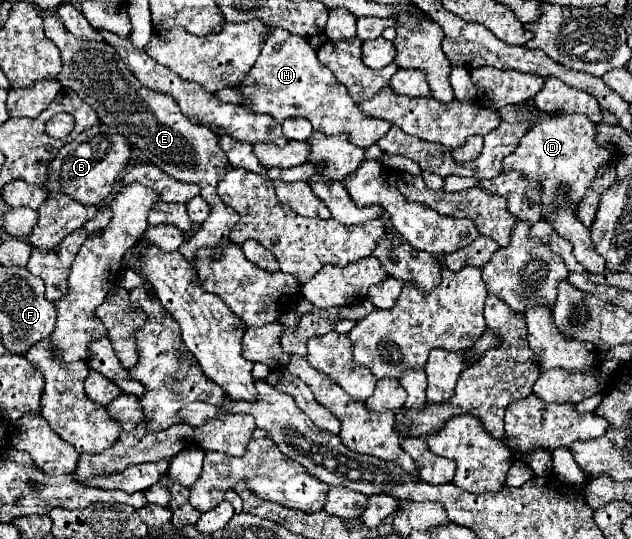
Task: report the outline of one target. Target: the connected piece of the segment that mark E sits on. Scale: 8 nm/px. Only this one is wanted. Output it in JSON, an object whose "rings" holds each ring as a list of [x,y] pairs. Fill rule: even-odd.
{"rings":[[[56,16],[44,18],[44,32],[60,48],[62,70],[58,74],[58,82],[64,88],[74,90],[82,100],[86,100],[86,104],[96,110],[102,124],[106,124],[108,128],[116,128],[162,172],[174,176],[180,182],[200,186],[200,196],[208,202],[210,216],[206,224],[202,224],[200,230],[178,248],[178,252],[196,270],[196,252],[200,248],[220,252],[226,244],[232,242],[228,234],[240,220],[240,216],[218,196],[216,186],[232,168],[226,152],[218,144],[218,136],[210,128],[186,120],[174,98],[144,88],[110,44],[76,38]]]}

